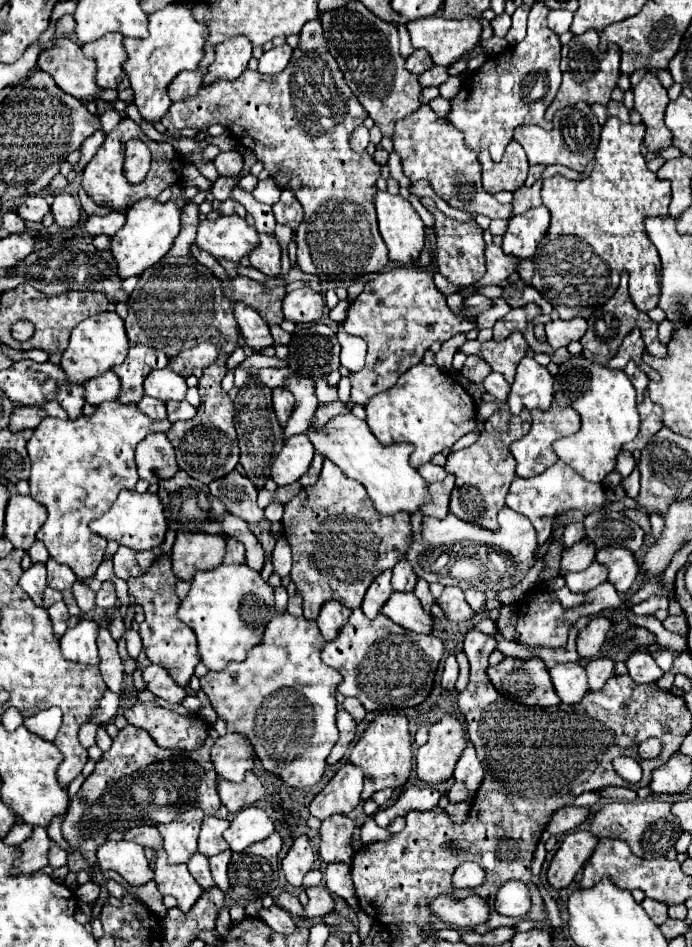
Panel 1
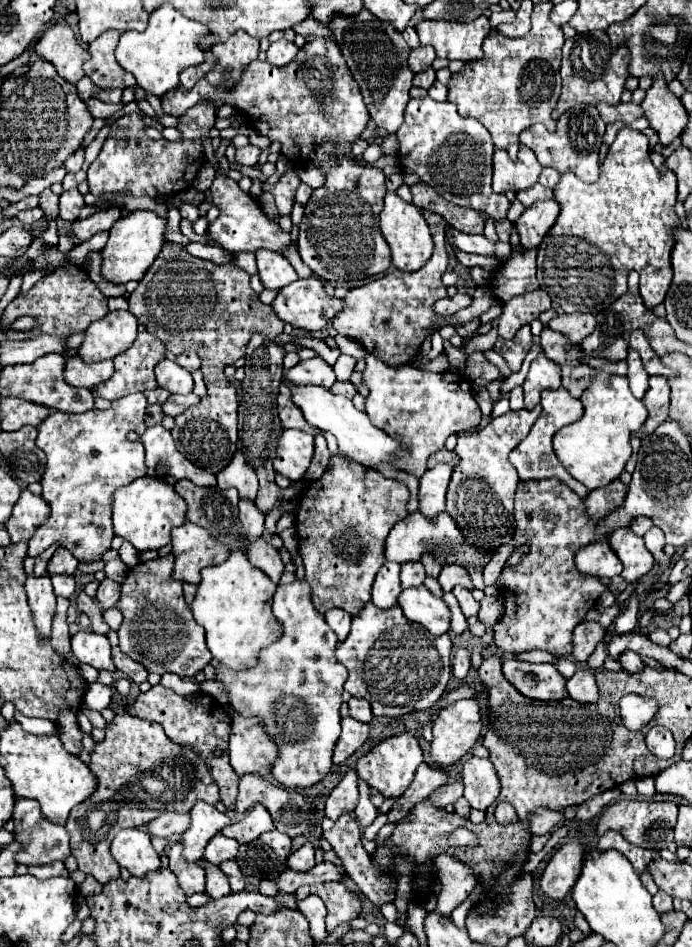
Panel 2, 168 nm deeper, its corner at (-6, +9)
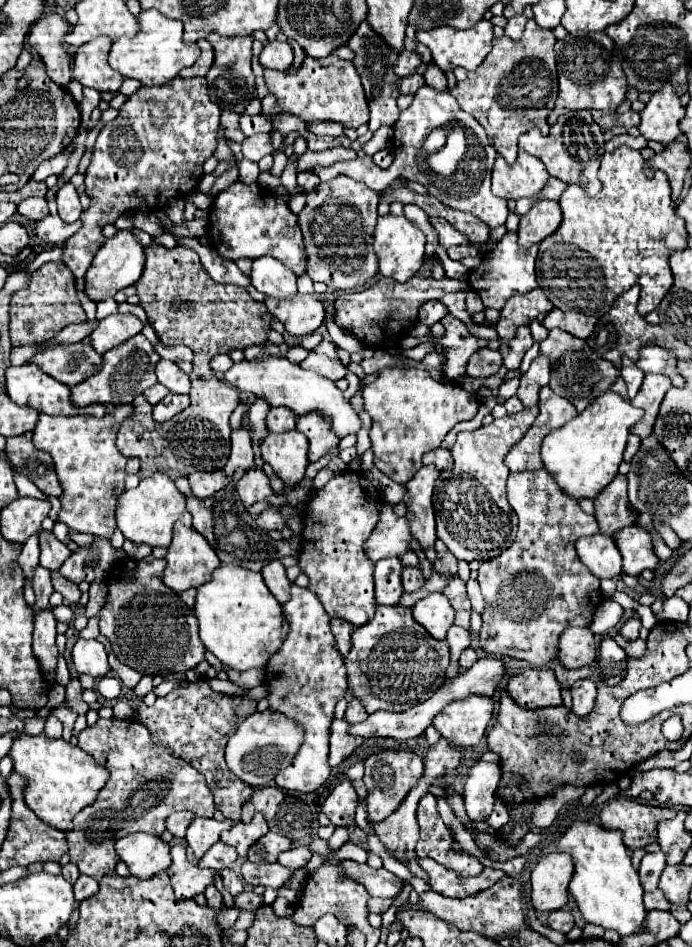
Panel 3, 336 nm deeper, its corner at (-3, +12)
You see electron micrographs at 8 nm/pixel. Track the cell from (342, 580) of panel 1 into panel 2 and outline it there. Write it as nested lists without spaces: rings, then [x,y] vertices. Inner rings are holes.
[[[340,455],[330,457],[324,475],[310,483],[296,511],[298,551],[312,587],[312,603],[320,613],[342,607],[350,615],[370,601],[370,589],[384,563],[384,543],[390,529],[408,517],[408,487],[386,479],[374,469],[366,469]],[[334,549],[330,561],[328,551]]]

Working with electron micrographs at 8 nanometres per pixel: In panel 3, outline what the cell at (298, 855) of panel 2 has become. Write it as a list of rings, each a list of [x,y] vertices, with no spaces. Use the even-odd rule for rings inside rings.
[[[299,846],[299,848],[291,848],[287,852],[281,852],[277,862],[285,868],[291,868],[291,870],[297,870],[297,868],[303,868],[307,862],[311,860],[311,850],[307,846]]]

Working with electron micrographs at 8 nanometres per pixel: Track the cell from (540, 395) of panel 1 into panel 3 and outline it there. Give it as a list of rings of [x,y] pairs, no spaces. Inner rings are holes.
[[[537,356],[531,368],[521,376],[521,386],[517,390],[523,406],[537,406],[537,396],[543,386],[549,384],[549,360],[547,356]]]

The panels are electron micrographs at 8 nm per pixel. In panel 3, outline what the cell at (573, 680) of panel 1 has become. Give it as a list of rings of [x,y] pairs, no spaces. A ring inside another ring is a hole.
[[[591,678],[579,680],[573,684],[571,688],[571,696],[573,696],[573,712],[581,718],[585,718],[587,714],[591,714],[593,706],[595,706],[595,698],[597,698],[597,684]]]

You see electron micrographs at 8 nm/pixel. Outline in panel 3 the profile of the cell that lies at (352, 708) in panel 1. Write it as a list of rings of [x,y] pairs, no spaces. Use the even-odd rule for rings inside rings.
[[[353,698],[353,700],[349,702],[349,706],[347,706],[345,720],[347,720],[347,722],[363,722],[365,718],[367,718],[367,712],[365,712],[363,704],[361,704],[357,698]]]

